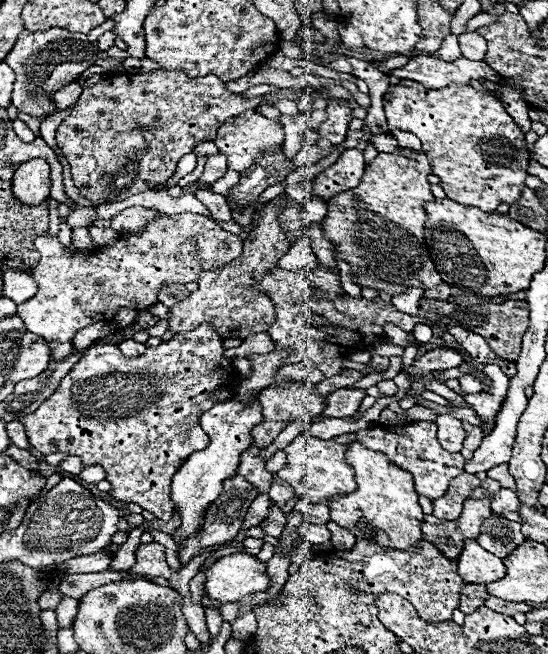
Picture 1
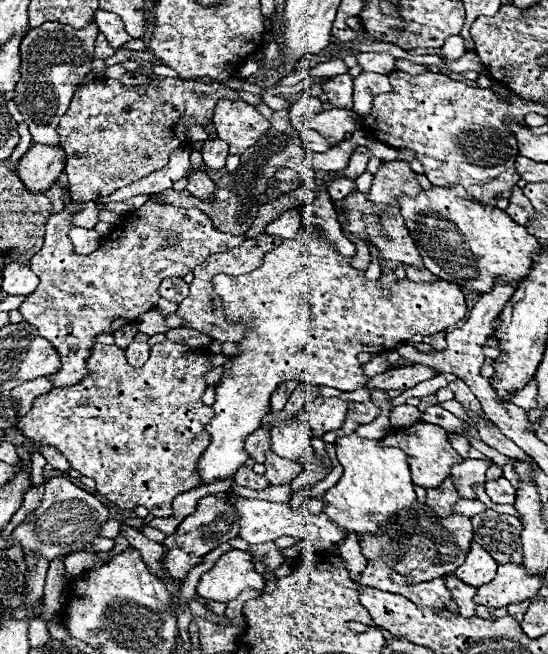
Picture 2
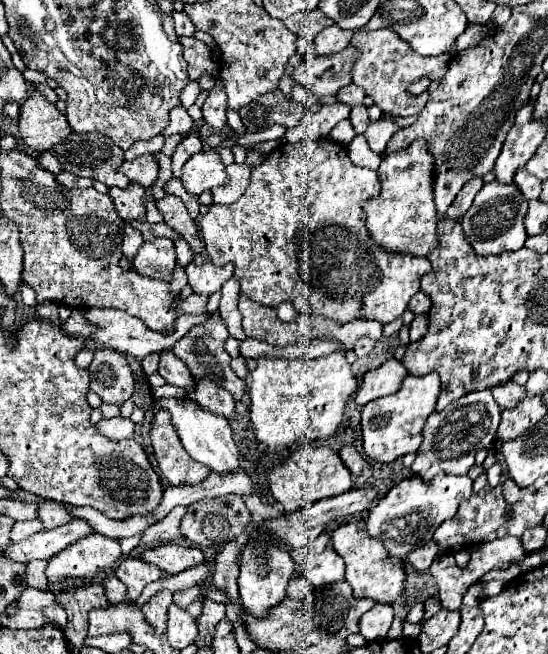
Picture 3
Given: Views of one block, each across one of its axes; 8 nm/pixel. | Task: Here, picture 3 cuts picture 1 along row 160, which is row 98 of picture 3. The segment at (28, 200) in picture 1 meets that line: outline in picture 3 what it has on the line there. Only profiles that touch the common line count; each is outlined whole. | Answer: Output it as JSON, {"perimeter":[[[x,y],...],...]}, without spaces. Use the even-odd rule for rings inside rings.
{"perimeter":[[[32,88],[30,96],[20,104],[18,128],[22,140],[38,152],[50,150],[70,134],[66,116],[58,112],[56,104],[48,102],[36,88]]]}

